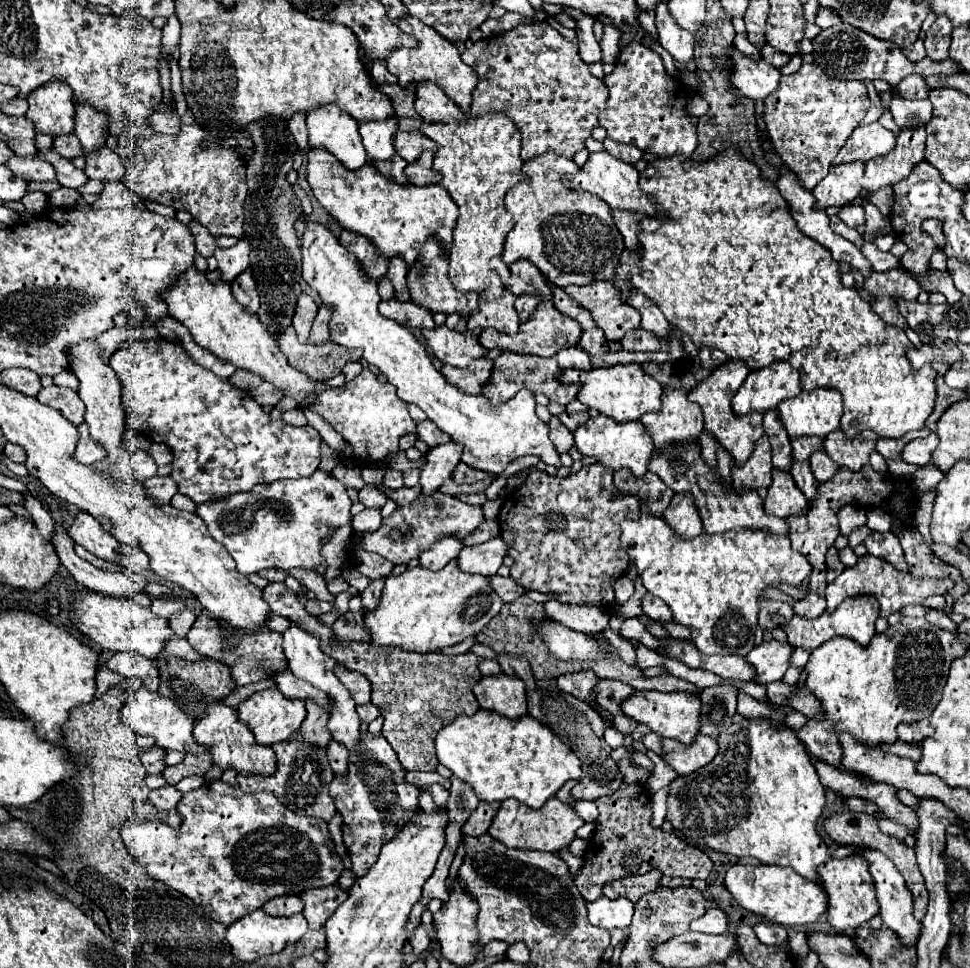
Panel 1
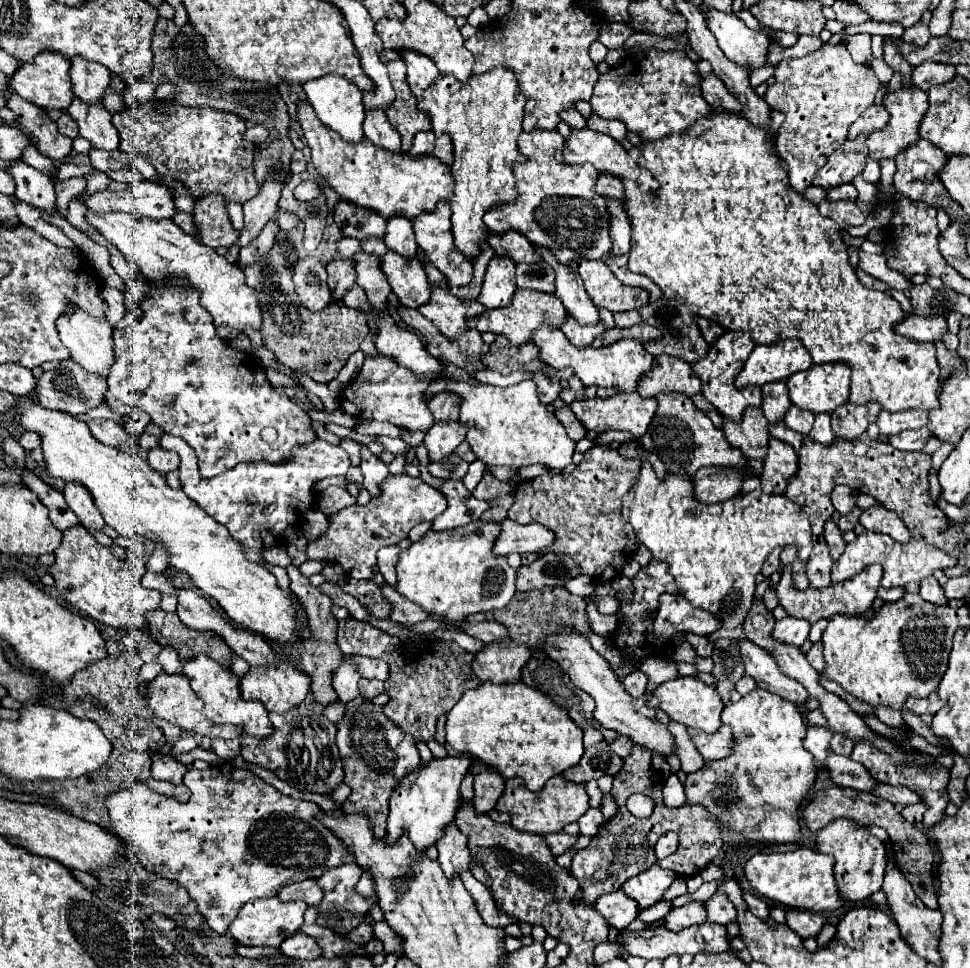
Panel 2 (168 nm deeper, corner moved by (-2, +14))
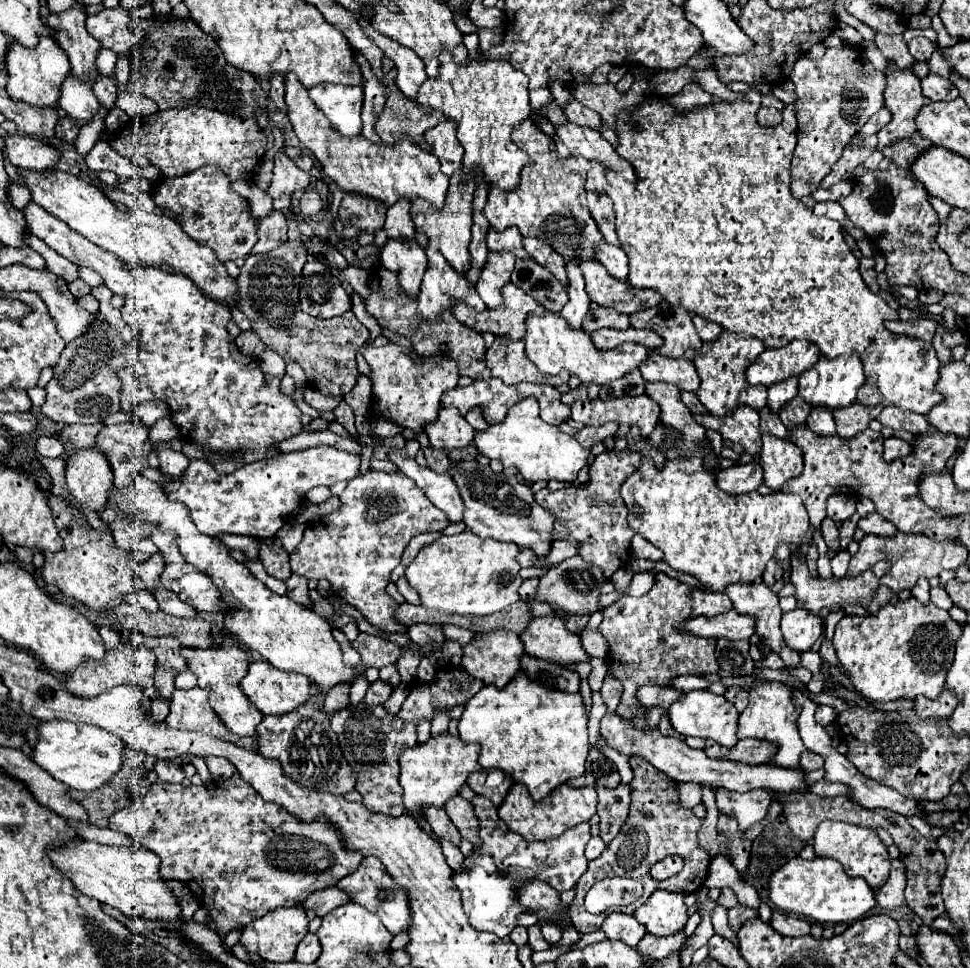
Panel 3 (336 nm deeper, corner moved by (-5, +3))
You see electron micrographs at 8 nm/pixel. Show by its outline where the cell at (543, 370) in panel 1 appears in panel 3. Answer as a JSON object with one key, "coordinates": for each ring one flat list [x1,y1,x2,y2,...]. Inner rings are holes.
{"coordinates":[[495,338,495,342,487,348,487,368,491,370,493,376,501,378,507,386,519,382,559,386,559,384,567,384,569,380,569,372,559,372,555,376,541,374,535,368,535,364,527,360,523,352,523,340,503,342,501,338]]}

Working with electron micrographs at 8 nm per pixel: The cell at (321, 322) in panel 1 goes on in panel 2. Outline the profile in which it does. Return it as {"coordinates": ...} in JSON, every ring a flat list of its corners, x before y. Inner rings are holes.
{"coordinates":[[334,257,326,269,328,269,328,287,332,291,332,297,334,301,342,301,344,293,348,293,356,283,354,265,348,265,348,261,340,261,340,257]]}

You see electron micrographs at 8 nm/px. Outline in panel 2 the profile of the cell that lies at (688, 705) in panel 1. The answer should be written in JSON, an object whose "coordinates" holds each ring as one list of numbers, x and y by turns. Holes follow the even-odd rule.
{"coordinates":[[676,677,676,679,670,679,670,681,658,685,654,689,654,693,648,697,648,705,652,705,654,709,662,707,662,711,672,721,678,721,692,729,700,729,704,733,714,733,722,725,720,713,724,709,724,703,722,703,720,695,716,695,712,687,708,687,706,683,702,683,694,677]]}

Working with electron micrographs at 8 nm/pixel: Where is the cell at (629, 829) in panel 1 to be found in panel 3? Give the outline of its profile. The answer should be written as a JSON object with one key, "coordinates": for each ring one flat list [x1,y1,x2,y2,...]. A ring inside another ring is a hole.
{"coordinates":[[631,756,629,766,633,768,633,780,631,780,631,810,629,810,627,822,621,826,619,834,605,848,605,852,599,858,589,862,589,870,585,872,585,876,579,880,575,888,575,900,571,904,571,922,579,934,597,932,607,916,607,914,589,914,583,906,583,898,589,892,589,888,603,878,623,876,623,878,633,878,641,882,645,888,641,898,641,904,643,904,643,900,647,900,651,892,655,890,671,890,681,894,697,892,701,890,709,872,709,862,711,862,709,854,697,846,697,832,703,820,697,818,689,808,683,808,679,800,679,784,671,780,667,774,653,768,641,756],[667,856,681,856,685,866,677,876,657,882,649,876,649,868]]}

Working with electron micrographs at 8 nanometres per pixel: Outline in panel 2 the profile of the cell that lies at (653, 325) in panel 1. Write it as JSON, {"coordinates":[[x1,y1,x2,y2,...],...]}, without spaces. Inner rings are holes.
{"coordinates":[[608,253,608,257,606,257,606,263,610,265,610,269,612,269,612,273,624,283,624,285,630,285,630,287,640,287,640,289,646,289,648,293,650,293,650,301,658,301,660,297,662,297,662,293,660,293,660,289,656,287,656,283,652,281,652,279,648,279,648,277,644,277,644,275,636,275,636,273,632,273,630,269,628,269,628,255,622,255,622,257,612,257,610,253]]}

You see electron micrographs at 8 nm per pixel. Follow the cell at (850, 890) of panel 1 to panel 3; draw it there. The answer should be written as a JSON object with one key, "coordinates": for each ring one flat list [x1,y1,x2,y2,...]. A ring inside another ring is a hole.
{"coordinates":[[825,820,819,824,819,828,815,832,815,854,821,858,833,858,833,860,841,862,849,876,865,878,873,890,877,890,889,878,891,858,889,858,887,846,881,842,877,830,871,830,871,828,863,828,863,826,855,826,855,824,847,824,847,822]]}

